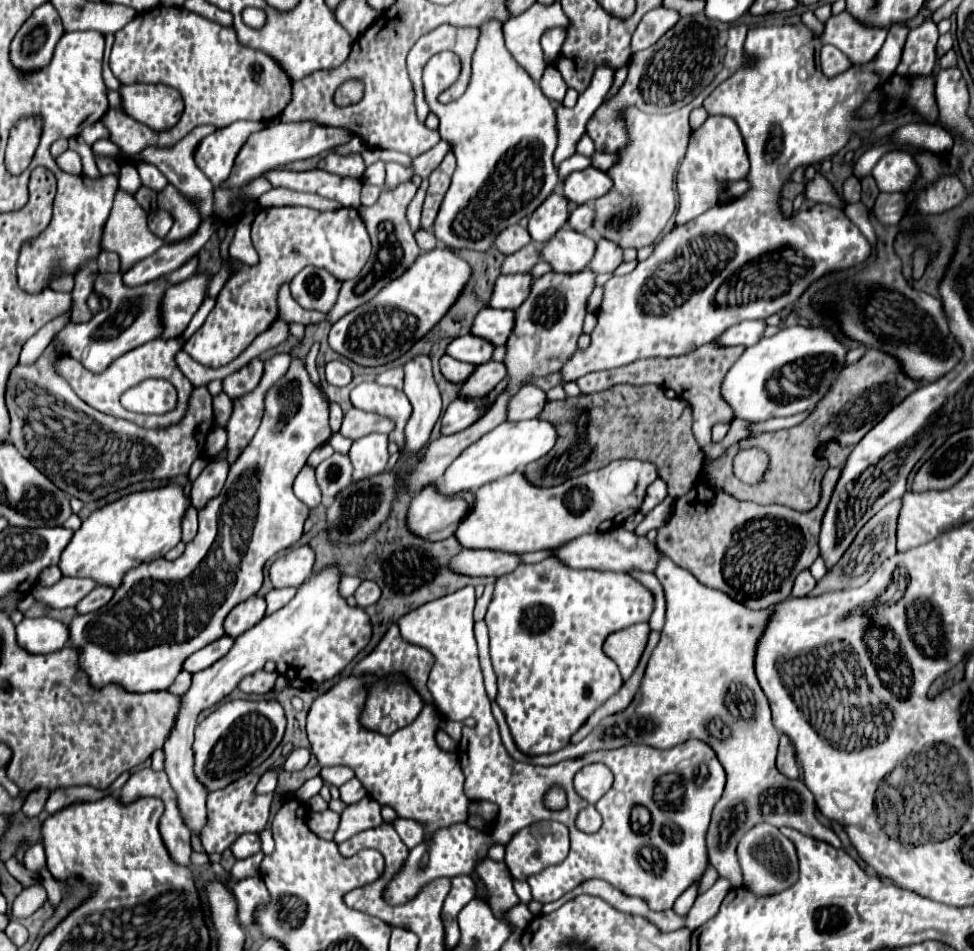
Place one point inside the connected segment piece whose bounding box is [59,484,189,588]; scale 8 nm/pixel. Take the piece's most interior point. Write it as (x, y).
(145, 525)

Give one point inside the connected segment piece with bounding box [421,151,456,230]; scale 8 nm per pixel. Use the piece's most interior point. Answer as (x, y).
(439, 181)

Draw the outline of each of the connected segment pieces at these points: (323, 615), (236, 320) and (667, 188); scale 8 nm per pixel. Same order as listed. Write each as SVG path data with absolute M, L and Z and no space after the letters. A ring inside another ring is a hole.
M335 566L321 570L317 576L309 578L297 596L271 616L265 616L249 632L235 638L233 648L219 658L207 670L195 672L191 676L189 690L181 696L181 708L171 728L163 752L165 752L165 772L177 792L181 812L189 830L201 832L205 826L205 788L193 778L193 730L197 726L197 716L221 702L233 688L237 688L243 676L249 676L265 666L267 660L277 664L277 672L285 678L301 678L305 682L327 682L339 674L371 640L371 624L365 610L359 606L347 606L347 602L337 594L341 572Z
M301 206L263 208L253 220L251 236L261 262L257 266L245 266L237 278L229 278L229 284L225 284L217 296L217 306L209 312L205 324L183 346L191 358L209 368L229 364L255 340L257 334L269 328L269 322L275 322L277 290L283 282L291 282L299 270L313 264L329 270L337 280L345 282L361 272L371 254L369 234L359 212L353 208L341 208L335 212L319 212Z
M635 106L623 110L629 142L619 150L617 162L607 170L613 186L611 190L595 200L593 230L599 238L607 238L621 248L643 248L663 236L663 228L675 212L675 186L673 174L677 172L679 160L685 156L687 142L691 136L689 114L687 120L677 112L665 116L651 116ZM633 204L637 212L633 214Z

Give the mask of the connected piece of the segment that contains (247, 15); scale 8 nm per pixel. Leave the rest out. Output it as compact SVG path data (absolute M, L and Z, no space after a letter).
M245 8L243 10L243 22L251 28L261 28L265 24L265 12L257 8Z

